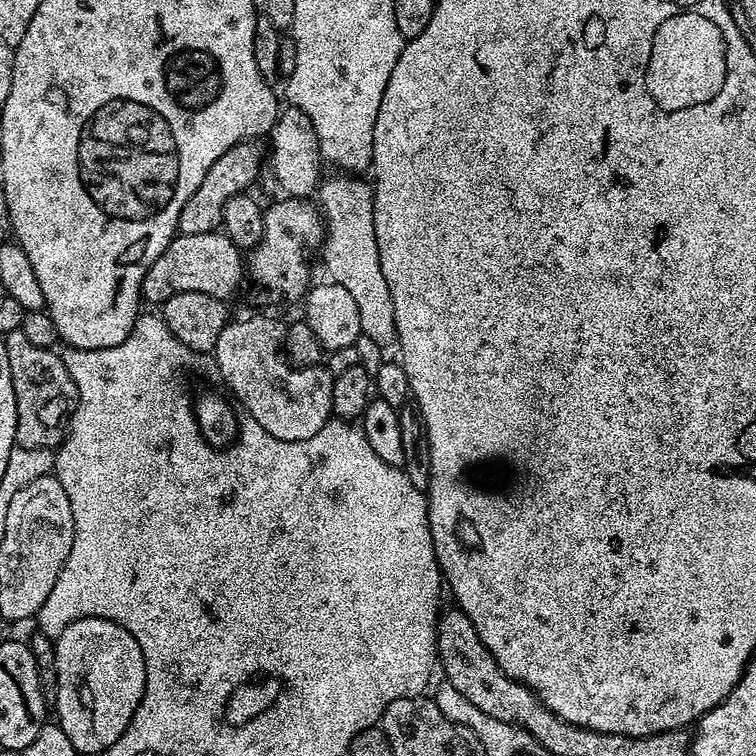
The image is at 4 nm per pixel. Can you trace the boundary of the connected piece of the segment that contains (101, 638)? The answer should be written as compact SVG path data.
M93 616L70 622L54 643L58 684L55 719L77 753L103 754L122 738L142 702L146 686L142 650L134 642L134 634L106 618Z

